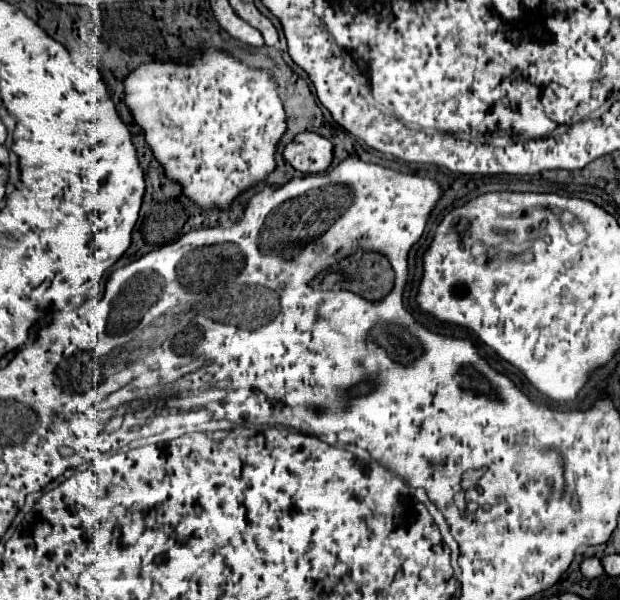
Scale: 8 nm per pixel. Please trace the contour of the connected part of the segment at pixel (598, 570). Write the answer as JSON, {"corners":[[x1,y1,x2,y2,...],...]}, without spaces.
{"corners":[[596,557,584,559,582,565,580,565,580,571,582,571,582,575,588,577,588,579,596,579,596,577,604,575,604,567,602,567,600,559,596,559]]}

